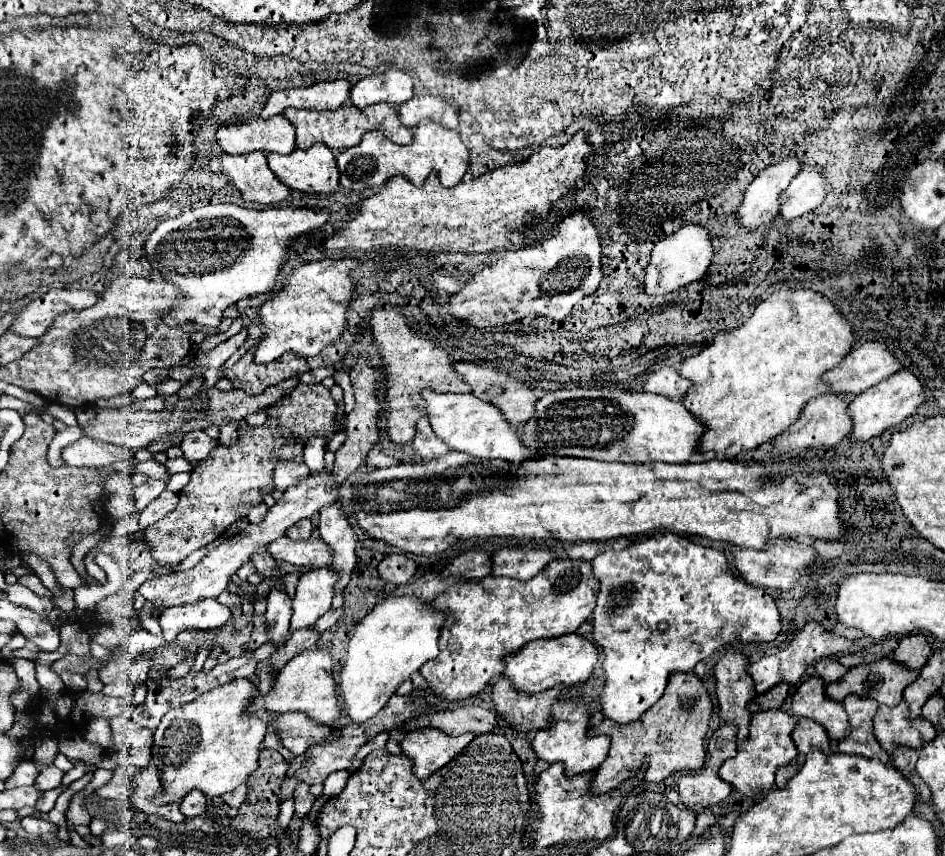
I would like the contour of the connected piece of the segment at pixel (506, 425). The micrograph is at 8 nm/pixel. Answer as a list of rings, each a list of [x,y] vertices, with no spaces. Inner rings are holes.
[[[424,392],[426,394],[426,408],[428,408],[428,418],[430,424],[452,450],[460,450],[466,454],[472,454],[482,460],[490,458],[502,458],[510,462],[524,462],[530,458],[530,450],[522,442],[522,436],[518,428],[514,428],[502,414],[502,410],[486,400],[476,398],[472,392],[468,394],[436,394],[436,392]]]

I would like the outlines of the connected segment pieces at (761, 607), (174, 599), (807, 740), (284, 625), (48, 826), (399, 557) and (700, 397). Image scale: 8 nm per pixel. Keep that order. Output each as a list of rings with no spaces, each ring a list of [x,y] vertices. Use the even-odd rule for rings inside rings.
[[[658,532],[626,550],[604,550],[592,560],[592,570],[600,582],[592,614],[592,640],[604,650],[602,668],[606,676],[606,686],[598,702],[604,716],[616,722],[638,720],[660,700],[672,672],[692,672],[694,666],[708,658],[718,646],[730,642],[772,642],[782,630],[780,612],[770,594],[736,576],[726,566],[722,552],[694,544],[680,534]]]
[[[324,470],[324,472],[312,474],[310,478],[302,480],[300,484],[290,486],[284,492],[284,496],[274,504],[274,508],[268,510],[266,518],[260,524],[248,524],[242,532],[238,532],[234,538],[220,544],[214,552],[204,556],[194,568],[190,568],[186,572],[172,572],[168,576],[156,576],[152,580],[146,580],[140,586],[140,594],[146,600],[150,600],[154,606],[164,606],[164,608],[180,606],[180,604],[188,604],[188,602],[198,602],[198,600],[206,600],[206,598],[218,598],[226,590],[230,576],[234,572],[238,572],[238,568],[244,562],[248,562],[248,558],[252,556],[252,552],[256,548],[262,548],[276,538],[282,538],[286,528],[290,528],[292,524],[296,524],[302,518],[312,518],[312,514],[316,514],[324,504],[336,502],[338,494],[340,494],[340,484],[334,482],[332,472]]]
[[[810,718],[798,720],[798,726],[792,732],[792,740],[798,748],[800,758],[804,758],[810,750],[820,750],[824,754],[832,754],[832,744],[830,744],[826,730]]]
[[[276,586],[268,594],[268,610],[266,610],[266,622],[270,626],[268,634],[270,642],[278,642],[288,636],[290,616],[292,616],[292,600],[288,598],[282,586]]]
[[[34,816],[22,818],[20,824],[22,824],[22,828],[24,828],[28,834],[32,834],[32,836],[40,836],[40,834],[44,834],[44,832],[56,832],[56,826],[54,826],[52,822],[42,820],[42,818],[34,818]]]
[[[388,554],[378,564],[378,574],[382,580],[392,584],[406,584],[416,572],[416,562],[406,554]]]
[[[784,288],[772,292],[756,306],[754,314],[744,324],[732,332],[718,334],[708,348],[698,356],[686,358],[680,366],[680,374],[694,382],[684,404],[706,426],[700,452],[714,450],[734,458],[742,450],[758,448],[788,430],[788,424],[800,418],[800,412],[810,398],[830,392],[830,384],[822,380],[822,374],[838,366],[852,352],[856,340],[858,334],[848,318],[822,294],[810,288]]]

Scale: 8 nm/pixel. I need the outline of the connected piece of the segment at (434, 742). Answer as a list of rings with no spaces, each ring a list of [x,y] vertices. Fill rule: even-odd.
[[[416,728],[406,732],[402,750],[414,760],[414,772],[420,780],[428,778],[434,770],[448,764],[456,754],[460,754],[468,742],[472,742],[474,732],[460,736],[446,734],[438,728]]]

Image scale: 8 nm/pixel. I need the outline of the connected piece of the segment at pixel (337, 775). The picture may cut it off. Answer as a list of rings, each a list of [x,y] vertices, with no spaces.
[[[332,772],[328,778],[326,778],[326,782],[324,782],[324,796],[336,796],[336,794],[340,794],[342,792],[342,788],[346,786],[346,780],[348,780],[348,776],[350,776],[350,772]]]

